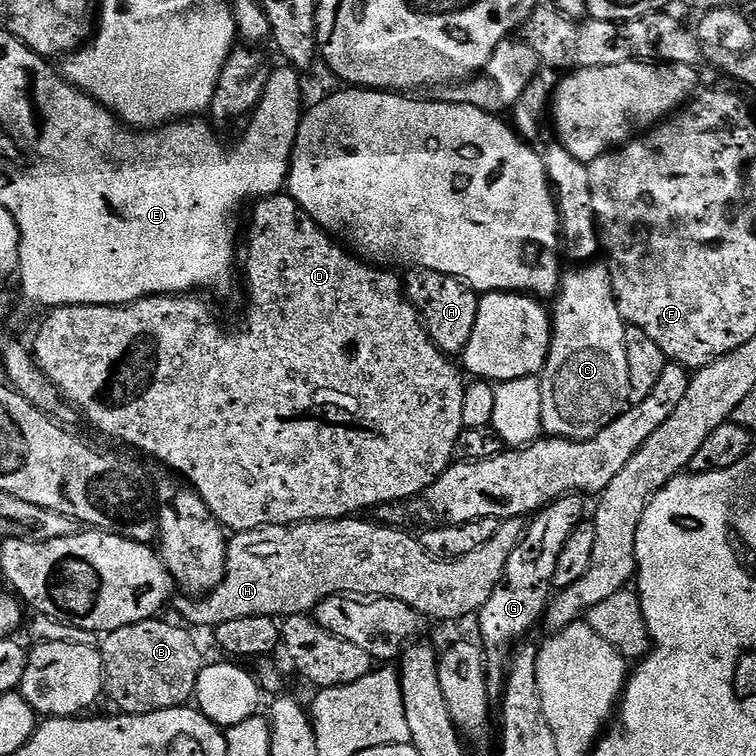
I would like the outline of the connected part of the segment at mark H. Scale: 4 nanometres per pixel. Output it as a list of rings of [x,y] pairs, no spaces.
[[[345,518],[342,520],[305,520],[302,524],[267,524],[265,528],[255,528],[249,532],[237,532],[228,540],[228,561],[224,566],[224,577],[220,584],[210,593],[199,598],[180,598],[176,608],[180,611],[179,619],[187,622],[189,625],[197,624],[200,628],[208,628],[214,630],[222,622],[231,622],[234,618],[254,618],[255,616],[271,616],[273,618],[287,618],[289,616],[298,616],[308,614],[315,609],[317,604],[326,599],[328,596],[355,596],[357,598],[383,598],[385,600],[401,600],[403,604],[409,604],[415,612],[419,612],[421,617],[432,620],[460,620],[463,616],[475,617],[479,613],[482,606],[486,606],[486,602],[490,602],[490,594],[494,594],[494,590],[498,586],[498,582],[502,578],[502,574],[506,570],[506,562],[508,556],[514,550],[514,546],[518,546],[518,542],[524,536],[526,527],[523,519],[502,520],[497,523],[494,530],[494,538],[490,538],[490,542],[482,542],[482,546],[478,546],[478,550],[470,550],[470,554],[466,554],[462,558],[454,558],[453,560],[439,560],[434,558],[420,545],[419,539],[415,535],[411,536],[405,529],[400,526],[389,526],[379,522],[373,522],[368,518]]]

